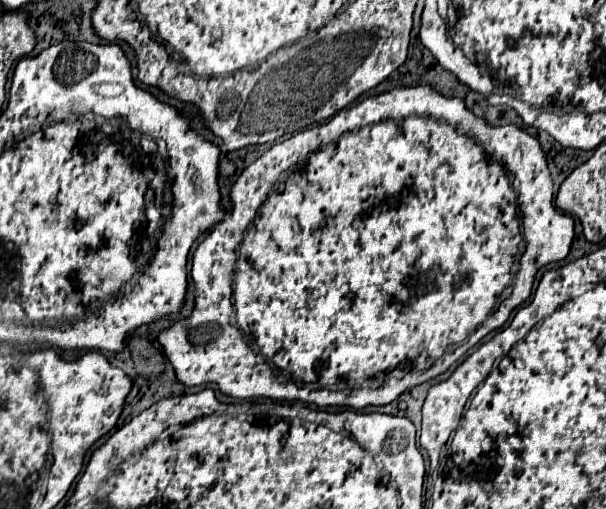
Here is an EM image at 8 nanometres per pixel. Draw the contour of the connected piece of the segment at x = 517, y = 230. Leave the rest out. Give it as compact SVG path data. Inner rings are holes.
M411 86L411 88L395 88L395 90L391 90L391 92L383 92L383 94L379 94L379 96L369 96L369 98L365 98L365 100L361 100L361 102L357 102L357 104L353 104L353 106L349 106L349 108L345 108L345 110L341 110L341 112L337 112L337 114L335 114L335 116L333 116L333 118L331 118L331 120L327 120L327 122L325 122L325 124L323 124L323 126L315 126L315 128L309 128L309 130L303 130L303 132L299 132L299 134L295 134L295 136L291 136L291 138L289 138L289 140L283 140L283 142L279 142L279 144L275 144L275 146L273 146L273 148L271 148L271 150L267 150L267 152L265 152L265 154L263 154L263 156L261 156L261 158L257 158L257 160L255 160L255 162L253 162L253 164L251 164L251 166L247 166L247 168L245 168L245 170L243 170L243 174L241 174L241 176L239 176L239 180L237 180L237 182L235 182L235 184L233 184L233 188L231 188L231 200L233 200L233 210L231 210L231 212L229 212L229 216L225 216L225 218L223 218L223 220L221 220L221 222L219 222L219 224L215 224L215 226L213 226L213 228L211 228L211 230L209 230L209 232L207 232L207 236L205 236L205 240L203 240L203 242L201 242L201 244L199 244L199 246L197 246L197 250L195 250L195 252L193 252L193 268L191 268L191 278L193 278L193 282L195 282L195 310L193 310L193 312L191 312L191 316L189 316L189 318L181 318L181 320L177 320L177 322L175 322L175 324L173 324L173 326L171 326L171 328L167 328L167 330L163 330L163 332L161 332L161 334L159 334L159 342L161 342L161 346L163 346L163 350L165 350L165 356L167 356L167 360L169 360L169 362L171 362L171 364L173 364L173 368L175 368L175 374L177 374L177 378L179 378L179 382L183 382L183 384L185 384L185 386L201 386L201 384L211 384L211 382L215 382L215 384L217 384L217 386L219 386L219 388L221 388L221 390L223 390L223 392L225 392L225 394L229 394L229 396L233 396L233 398L239 398L239 400L245 400L245 398L273 398L273 400L301 400L301 402L305 402L305 404L317 404L317 406L319 406L319 408L327 408L327 406L347 406L347 408L353 408L353 410L361 410L361 408L365 408L365 406L383 406L383 404L389 404L389 402L393 402L393 400L395 400L395 398L397 398L397 396L399 396L399 394L401 394L401 392L405 392L405 390L407 390L407 388L413 388L413 386L417 386L417 384L421 384L421 382L425 382L425 380L431 380L431 378L435 378L435 376L439 376L439 374L443 374L443 372L445 372L445 370L447 370L447 368L449 368L449 366L451 366L451 364L453 364L453 362L457 362L457 361L458 361L458 360L459 360L459 359L460 359L460 358L461 358L461 357L463 357L463 356L464 356L464 355L465 355L465 354L466 354L466 353L467 353L467 352L468 352L468 351L469 351L469 350L470 350L470 349L471 349L471 348L473 348L473 346L475 346L475 344L477 344L477 342L479 342L479 340L481 340L481 338L485 338L485 336L487 336L487 334L489 334L489 332L493 332L493 330L497 330L497 329L500 329L500 328L502 328L502 327L503 327L503 325L504 325L504 324L505 324L505 320L507 320L507 318L509 318L509 314L511 314L511 312L513 312L513 308L517 308L517 306L519 306L519 304L523 304L523 302L525 302L525 300L527 300L527 298L529 298L529 294L531 294L531 288L533 288L533 278L535 278L535 272L537 272L537 270L539 270L539 268L543 268L543 266L547 266L547 264L551 264L551 262L559 262L559 260L563 260L563 258L567 258L567 254L569 254L569 248L571 248L571 242L573 242L573 236L575 236L575 232L573 232L573 218L571 218L571 216L569 216L569 214L565 214L565 212L561 212L561 210L557 210L557 208L555 208L555 206L553 206L553 184L551 184L551 178L549 178L549 170L547 170L547 160L545 160L545 154L543 154L543 150L541 150L541 146L539 146L539 142L537 142L537 138L533 138L533 136L529 136L529 134L527 134L527 132L525 132L525 130L521 130L521 128L517 128L517 126L515 126L515 124L507 124L507 126L499 126L499 128L495 128L495 126L489 126L489 124L487 124L487 122L485 122L485 120L483 120L483 118L477 118L477 116L475 116L475 114L473 114L473 112L469 112L469 110L467 110L467 108L465 108L465 104L463 104L463 100L461 100L461 98L445 98L445 96L441 96L441 94L439 94L439 92L435 92L435 90L433 90L433 88L431 88L431 86ZM499 160L501 160L501 162L503 162L503 164L505 164L505 168L507 168L507 170L509 170L509 172L511 172L511 174L513 174L513 176L515 176L515 180L513 180L513 188L515 188L515 192L517 192L517 196L515 196L515 192L513 192L513 188L511 188L511 184L509 184L509 178L507 178L507 172L505 172L505 168L503 168L503 164L501 164L501 162L499 162ZM521 240L525 240L525 252L523 252L523 254L521 254L521 260L519 260L519 270L517 270L517 272L515 272L515 276L513 276L513 282L511 282L511 266L513 266L513 262L515 262L515 256L517 256L517 250L519 250L519 244L521 244ZM509 282L511 282L511 288L513 288L513 290L511 290L511 294L509 294L509 298L505 298L505 300L503 300L503 302L501 302L501 306L499 306L499 308L497 308L497 310L495 310L495 306L497 306L497 302L499 302L499 298L501 298L501 292L503 292L503 288L505 288L505 286L509 286ZM233 306L235 306L235 322L237 322L237 326L239 326L239 328L241 328L241 330L243 330L243 332L245 332L245 334L243 334L243 332L241 332L241 330L239 330L239 328L237 328L237 326L233 326L233 324L231 324L231 314L233 314ZM267 362L269 362L269 364L271 364L271 366L273 366L273 364L275 364L275 368L277 368L277 370L279 370L279 372L283 372L283 370L287 370L287 372L289 372L289 374L291 374L291 376L293 376L293 378L295 378L295 380L303 380L303 382L317 382L317 384L319 384L319 386L325 386L325 388L313 388L313 390L309 390L309 388L299 388L299 384L297 384L297 382L295 382L295 380L293 380L293 378L291 378L291 376L289 376L289 374L281 374L281 378L279 378L279 380L273 380L273 378L269 378L269 370L271 370L271 366L267 366ZM413 366L415 366L415 368L427 368L427 370L411 370L411 372L407 372L407 374L405 374L405 376L401 376L401 378L389 378L389 380L387 380L387 382L377 382L377 384L375 384L375 386L369 386L369 388L363 388L363 390L327 390L327 388L355 388L355 386L361 386L361 384L367 384L367 382L369 382L369 380L371 380L371 378L373 378L373 376L379 376L379 374L385 374L385 372L389 372L389 370L393 370L393 368L413 368Z

